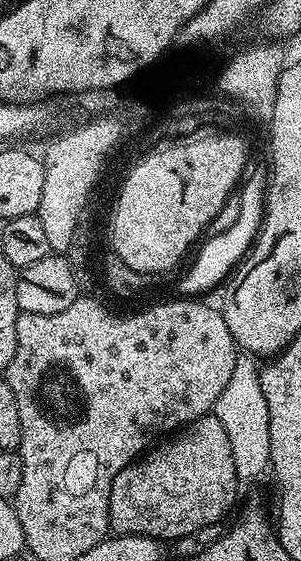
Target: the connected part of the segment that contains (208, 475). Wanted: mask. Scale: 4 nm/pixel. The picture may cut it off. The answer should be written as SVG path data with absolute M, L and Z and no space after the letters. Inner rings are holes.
M215 414L200 417L162 442L147 450L144 457L116 473L110 494L110 531L114 535L147 535L159 541L173 541L194 535L196 529L204 529L204 525L222 523L225 515L233 509L234 502L238 499L240 480L236 473L228 432Z

